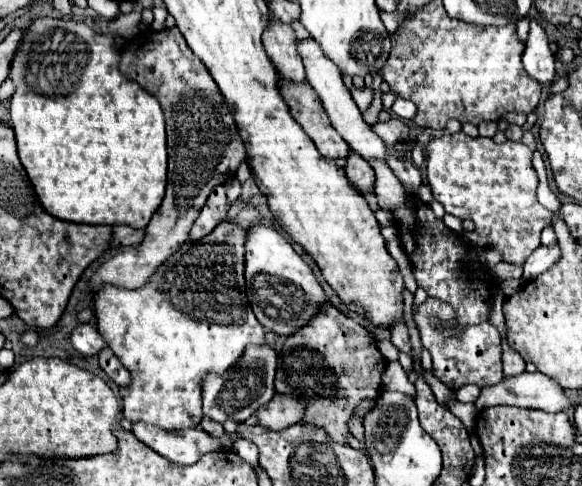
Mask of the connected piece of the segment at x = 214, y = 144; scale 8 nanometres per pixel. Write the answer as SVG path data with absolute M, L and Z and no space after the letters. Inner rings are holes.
M176 27L164 31L146 29L144 33L138 33L130 41L130 47L124 47L120 69L154 95L164 109L168 135L168 187L160 209L152 215L146 227L144 241L100 265L88 283L92 293L104 285L126 289L146 285L148 277L152 277L156 269L188 239L190 227L200 215L212 189L232 179L236 167L246 159L244 143L238 137L236 123L218 91L218 85L210 77L208 69L204 69L204 63L188 49Z

